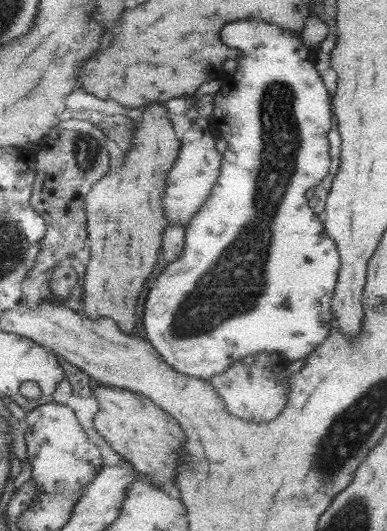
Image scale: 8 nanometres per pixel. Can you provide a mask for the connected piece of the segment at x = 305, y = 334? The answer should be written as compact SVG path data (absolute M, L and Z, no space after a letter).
M239 20L228 23L221 30L222 42L242 55L238 58L238 69L233 75L232 86L222 88L213 96L214 109L211 119L217 132L228 142L223 153L223 167L219 180L213 186L211 197L205 205L192 217L185 226L185 249L181 258L172 262L172 266L164 268L156 283L150 286L145 302L144 329L146 338L164 361L174 370L192 377L211 380L223 374L232 364L256 352L284 352L284 357L292 361L307 359L320 347L328 337L332 327L330 302L339 269L339 254L335 242L324 230L322 217L315 213L306 198L308 190L316 188L328 174L330 158L328 158L327 132L330 130L330 108L324 80L315 65L314 55L310 47L300 38L300 30L284 30L277 24L263 20Z

